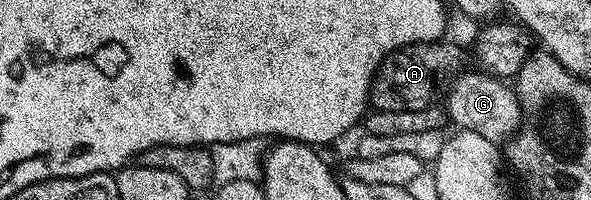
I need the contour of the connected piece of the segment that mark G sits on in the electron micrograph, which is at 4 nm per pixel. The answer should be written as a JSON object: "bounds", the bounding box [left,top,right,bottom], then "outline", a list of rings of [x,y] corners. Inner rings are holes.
{"bounds":[445,72,521,143],"outline":[[[486,72],[460,73],[445,95],[445,113],[460,130],[477,132],[485,140],[502,143],[519,129],[521,111],[514,89]]]}

